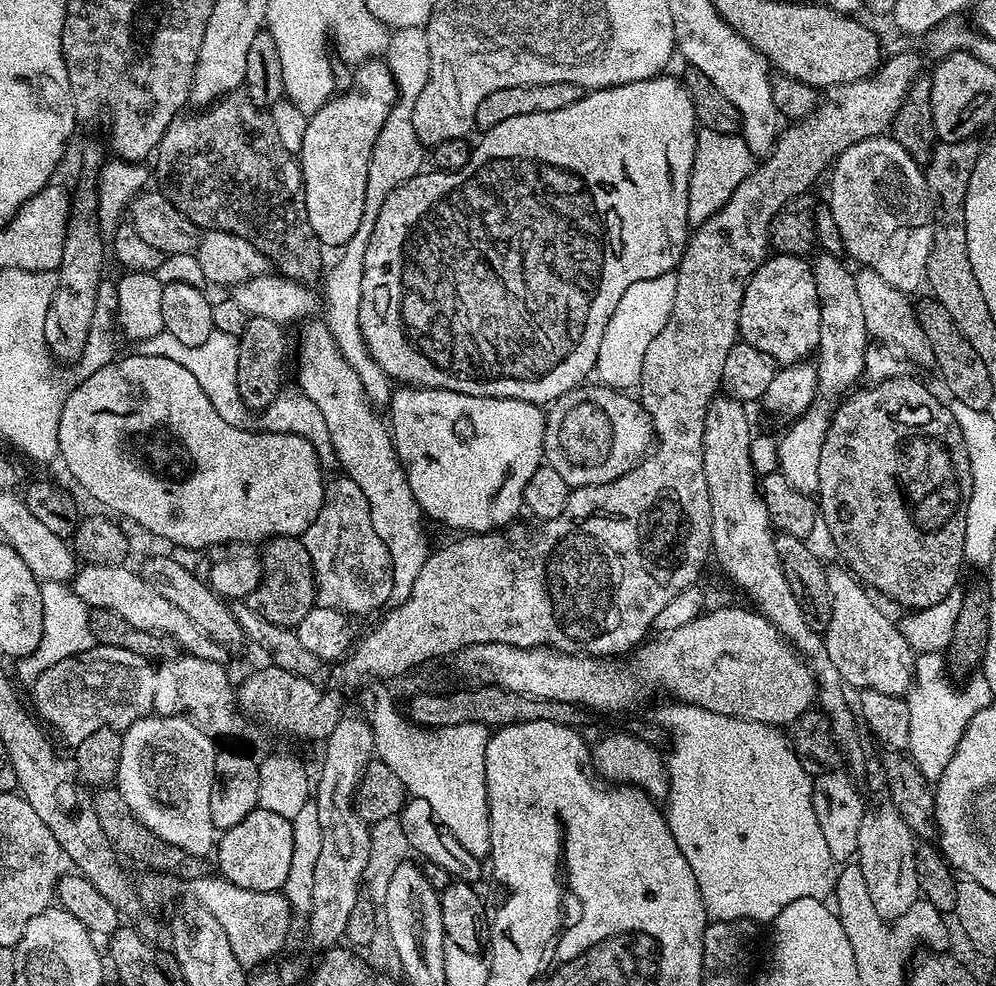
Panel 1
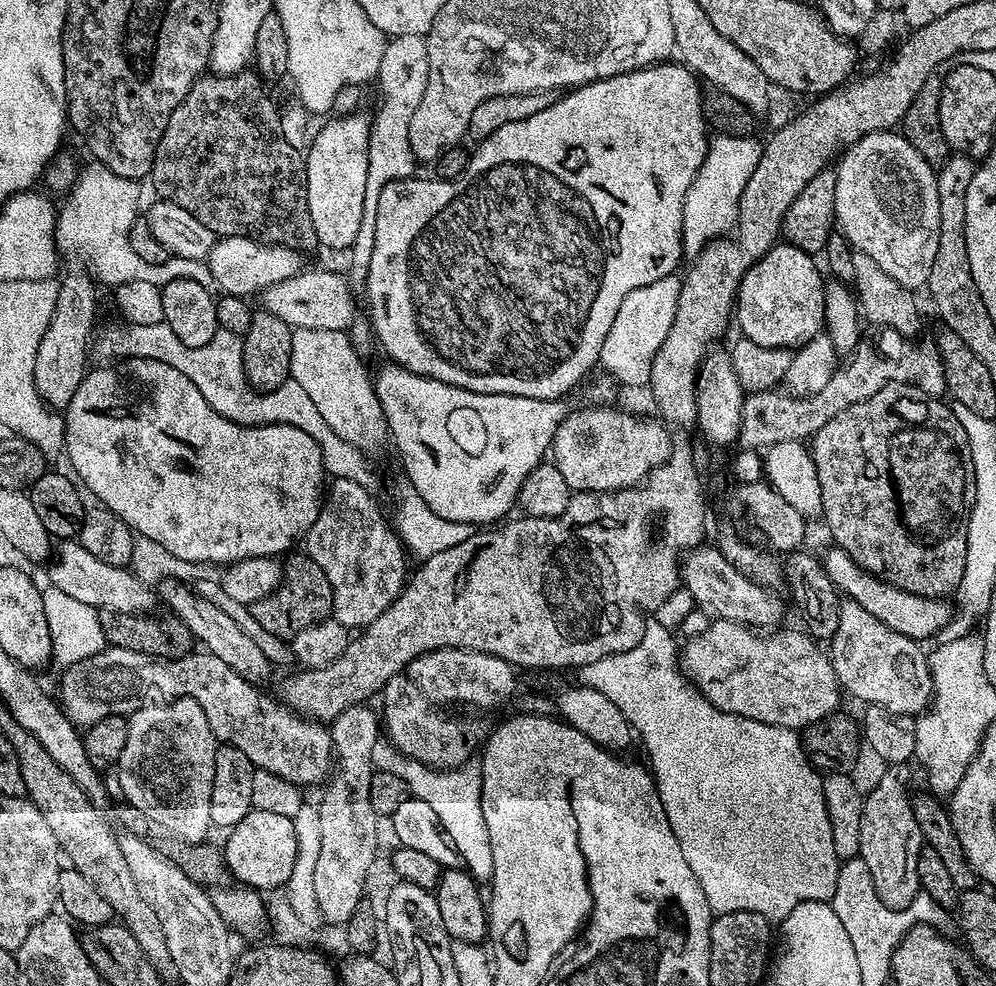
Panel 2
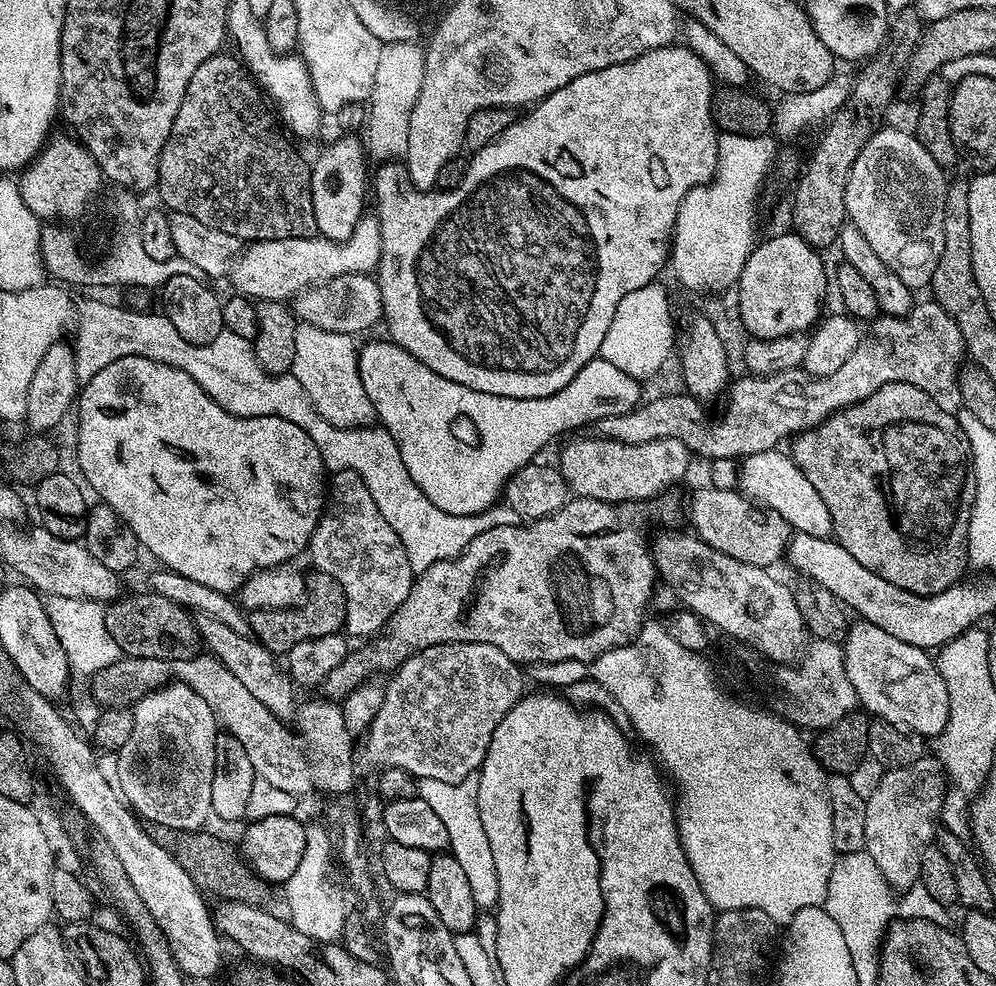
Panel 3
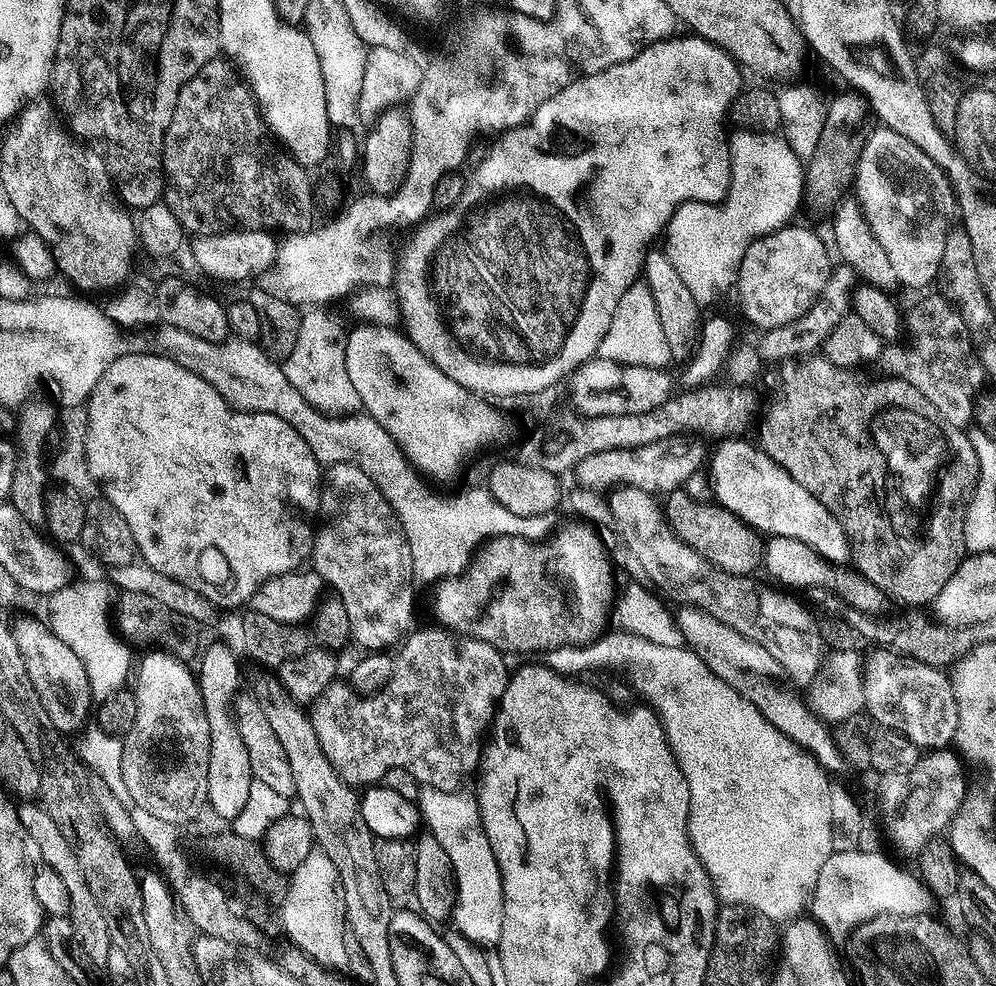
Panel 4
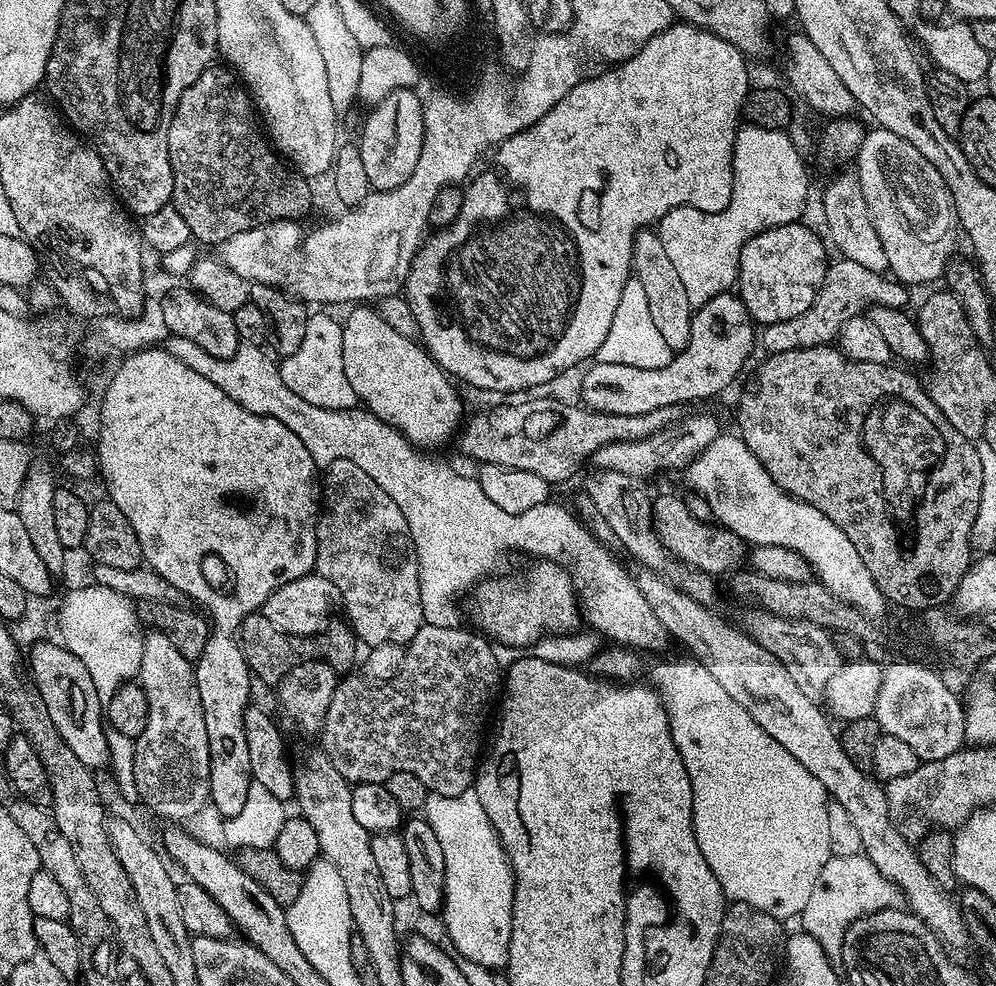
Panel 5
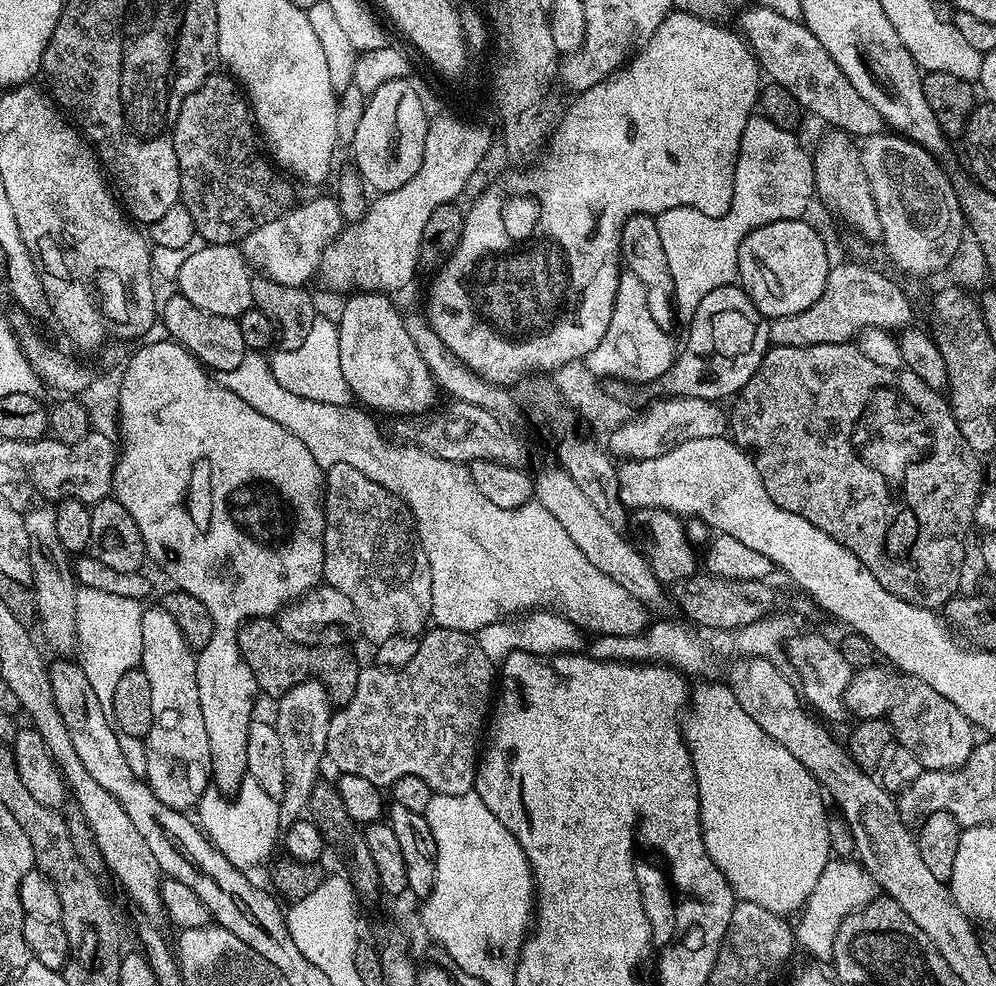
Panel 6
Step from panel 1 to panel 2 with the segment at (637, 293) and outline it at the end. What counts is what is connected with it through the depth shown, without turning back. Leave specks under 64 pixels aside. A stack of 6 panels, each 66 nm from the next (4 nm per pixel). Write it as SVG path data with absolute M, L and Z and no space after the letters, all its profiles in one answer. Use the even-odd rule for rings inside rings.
M673 274L658 278L658 282L650 282L650 286L638 286L622 298L610 334L606 334L606 342L602 342L599 362L599 367L605 368L609 372L605 373L617 385L629 384L632 388L647 385L654 354L658 354L662 342L666 342L666 334L670 334L681 283L681 277Z

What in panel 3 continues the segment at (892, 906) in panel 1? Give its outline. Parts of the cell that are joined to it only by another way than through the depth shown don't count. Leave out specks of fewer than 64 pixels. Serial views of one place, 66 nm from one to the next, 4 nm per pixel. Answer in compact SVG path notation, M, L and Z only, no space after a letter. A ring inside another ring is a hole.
M932 754L901 768L890 768L865 799L865 842L863 851L874 858L893 890L907 890L920 879L922 850L933 843L946 787L943 766Z

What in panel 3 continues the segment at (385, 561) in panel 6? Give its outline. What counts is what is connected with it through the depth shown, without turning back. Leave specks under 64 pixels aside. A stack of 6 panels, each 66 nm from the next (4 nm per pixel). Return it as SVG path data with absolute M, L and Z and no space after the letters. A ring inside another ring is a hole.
M331 473L326 492L330 499L316 523L306 552L316 563L313 564L315 571L330 574L342 586L346 594L347 631L368 638L383 632L398 606L406 602L414 579L410 558L406 546L394 534L394 526L382 518L376 499L366 490L366 482L358 474ZM363 528L368 528L368 540Z

